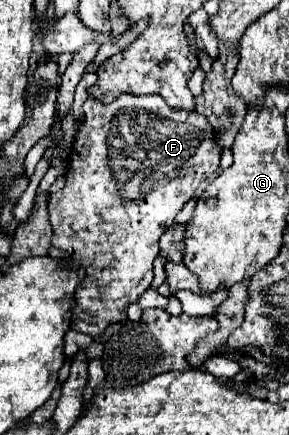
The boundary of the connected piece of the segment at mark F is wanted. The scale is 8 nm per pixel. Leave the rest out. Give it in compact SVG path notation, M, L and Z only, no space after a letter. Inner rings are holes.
M122 94L116 102L104 106L94 98L88 98L84 102L84 122L78 126L76 138L74 138L74 150L70 152L70 162L68 162L68 170L66 170L66 186L62 190L58 190L56 194L50 194L48 198L48 218L50 218L50 226L52 226L52 244L60 250L66 250L72 258L72 266L74 268L84 268L86 276L84 280L78 284L76 292L74 292L74 302L76 306L72 308L72 328L78 332L84 332L88 336L94 338L94 342L102 342L102 334L110 324L118 324L118 322L126 322L126 308L132 302L138 302L140 294L146 292L152 284L154 272L152 272L152 262L158 256L160 248L160 236L174 224L174 216L182 210L182 206L194 196L194 192L200 188L200 184L204 180L208 180L220 166L220 154L222 148L214 138L214 128L208 124L206 116L198 114L198 112L190 112L190 110L180 110L180 108L172 108L168 106L162 96L132 96L132 94ZM132 136L140 136L140 142L134 142Z

